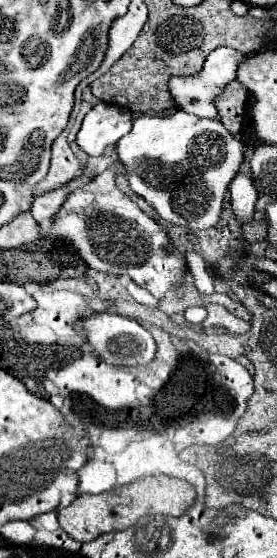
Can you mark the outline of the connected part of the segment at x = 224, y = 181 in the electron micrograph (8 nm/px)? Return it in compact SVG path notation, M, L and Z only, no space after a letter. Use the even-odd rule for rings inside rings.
M175 112L173 116L165 118L137 118L131 132L117 142L117 154L129 174L131 190L145 198L159 212L159 216L163 216L163 220L173 226L187 228L189 232L211 230L219 224L225 192L243 164L243 144L233 138L219 120L197 118L185 112Z

